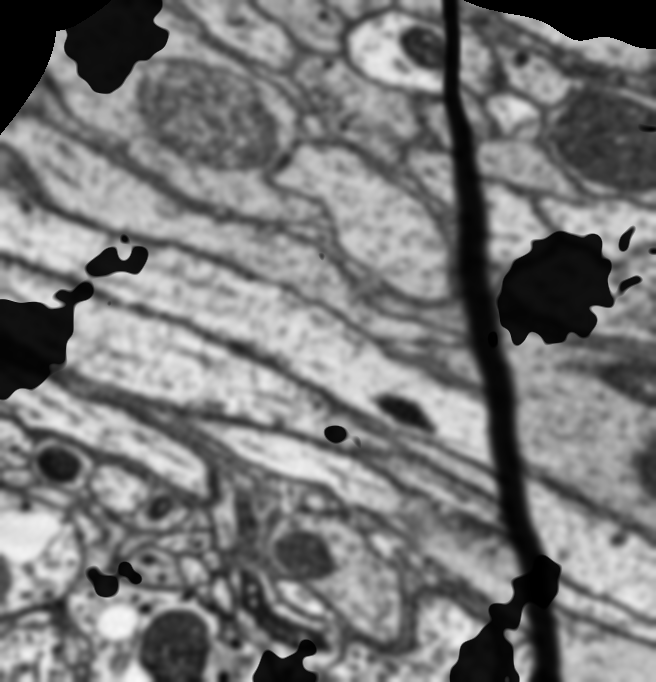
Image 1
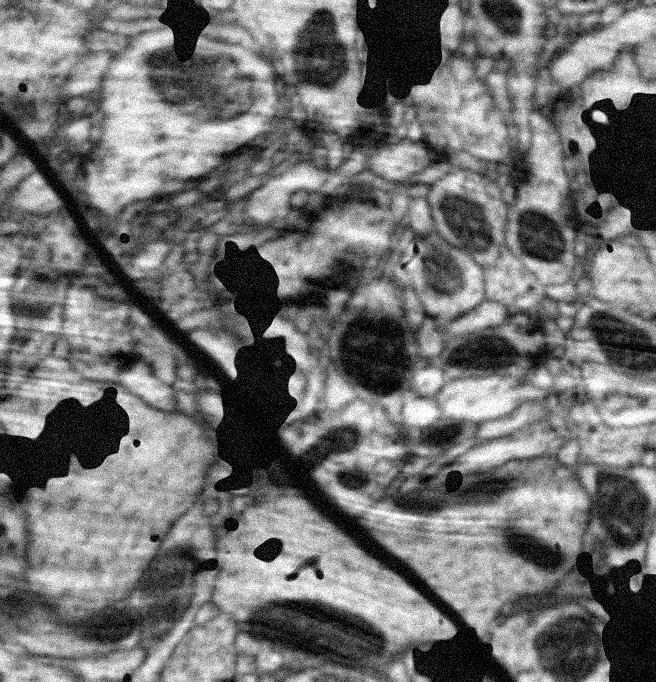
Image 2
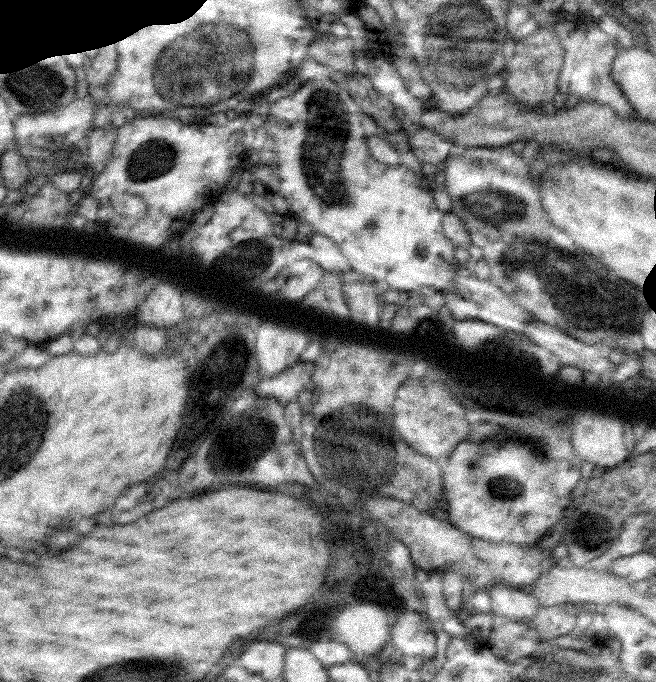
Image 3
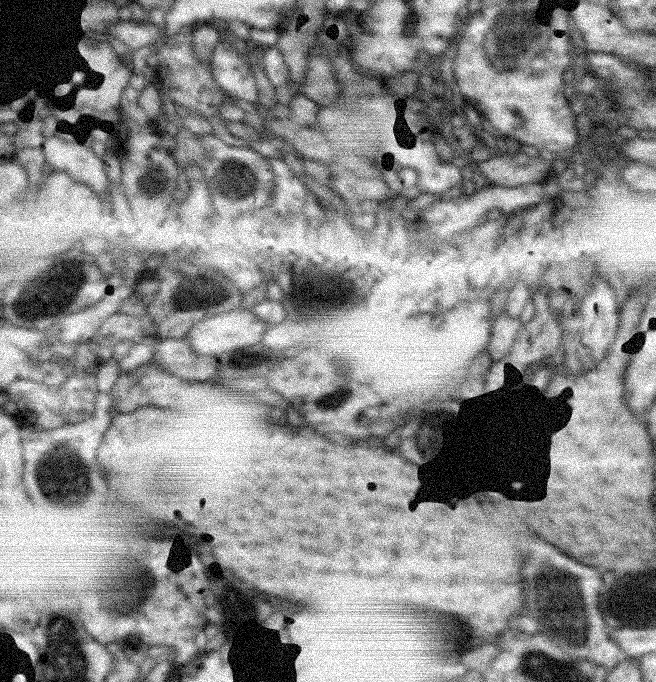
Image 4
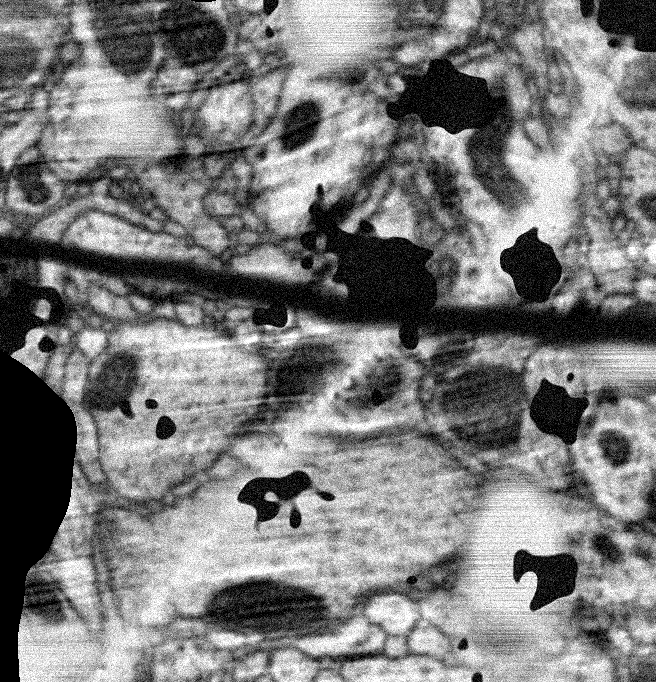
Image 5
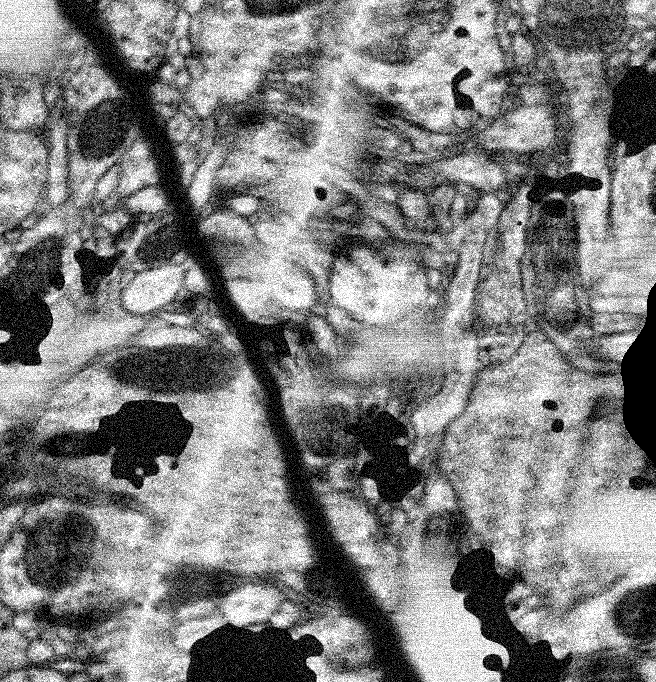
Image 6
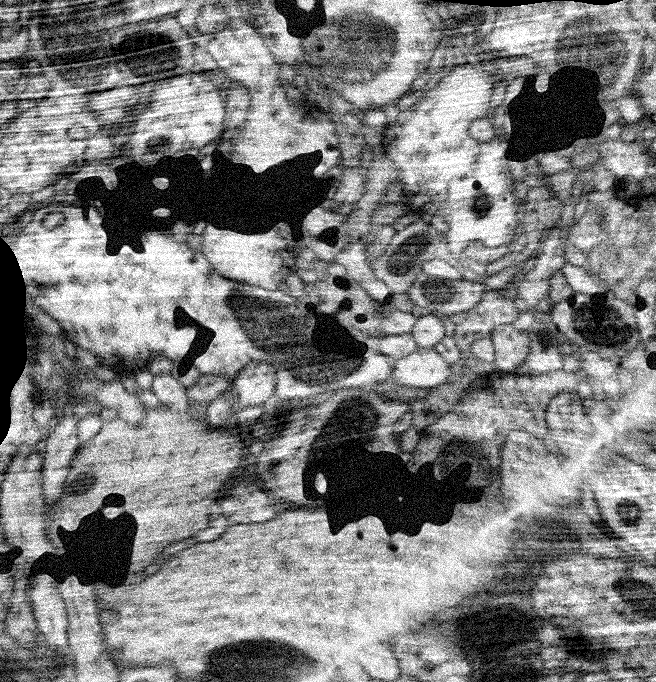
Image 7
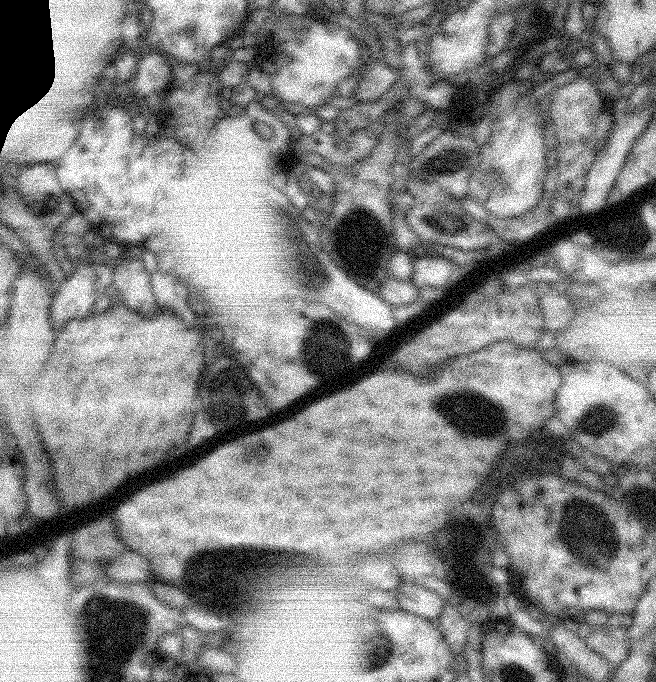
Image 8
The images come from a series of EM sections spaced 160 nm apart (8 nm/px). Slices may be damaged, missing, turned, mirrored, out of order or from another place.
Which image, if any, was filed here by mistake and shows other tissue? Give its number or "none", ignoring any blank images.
1

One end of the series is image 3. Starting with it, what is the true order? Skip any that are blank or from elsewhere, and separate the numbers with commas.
3, 5, 7, 8, 4, 2, 6

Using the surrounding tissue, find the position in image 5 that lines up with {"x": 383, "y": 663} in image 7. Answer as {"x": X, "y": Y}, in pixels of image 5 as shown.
{"x": 410, "y": 619}

